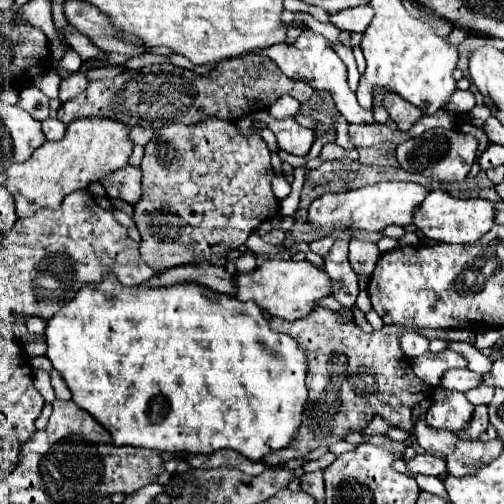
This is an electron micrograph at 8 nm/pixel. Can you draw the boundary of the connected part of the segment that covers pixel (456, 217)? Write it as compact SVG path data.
M433 190L425 200L423 206L415 212L415 226L427 236L437 242L445 244L475 244L485 232L489 232L495 224L497 202L487 198L455 198L449 192Z

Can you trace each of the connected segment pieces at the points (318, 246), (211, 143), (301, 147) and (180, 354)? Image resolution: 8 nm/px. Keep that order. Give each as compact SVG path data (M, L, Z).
M323 236L323 238L319 238L319 240L313 240L311 244L309 244L309 248L313 250L313 252L317 252L319 256L325 256L327 252L329 252L329 248L333 246L333 236Z
M221 118L185 126L169 124L155 132L155 138L145 146L141 160L143 196L133 206L133 220L141 234L141 258L155 272L189 262L225 264L225 252L245 244L259 224L279 214L279 200L273 196L271 180L275 176L269 162L269 148L259 134L245 136L241 130Z
M265 116L265 122L269 130L277 136L277 144L281 150L295 154L295 156L307 156L311 150L311 144L315 140L315 132L309 128L303 128L295 118L283 118L277 120L273 116Z
M107 272L99 284L85 284L83 290L79 290L75 298L55 314L55 318L47 320L45 342L47 342L47 358L67 382L73 394L73 402L79 408L87 410L97 422L101 422L111 432L115 446L141 446L161 452L189 452L189 454L211 454L221 448L231 448L249 460L259 460L273 450L285 448L291 442L291 438L295 438L295 430L299 428L303 406L307 402L307 388L305 388L307 366L303 352L299 350L299 346L295 346L293 338L281 332L273 332L257 304L241 304L235 296L219 294L195 282L181 282L177 286L161 286L161 288L151 288L145 284L123 286L119 284L113 272Z

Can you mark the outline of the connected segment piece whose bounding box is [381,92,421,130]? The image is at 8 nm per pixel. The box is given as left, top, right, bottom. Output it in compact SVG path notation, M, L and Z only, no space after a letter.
M385 92L383 94L383 104L381 104L389 116L395 120L395 124L399 126L399 130L409 130L419 118L419 110L415 110L415 106L411 106L409 102L403 102L403 98L399 98L397 94Z

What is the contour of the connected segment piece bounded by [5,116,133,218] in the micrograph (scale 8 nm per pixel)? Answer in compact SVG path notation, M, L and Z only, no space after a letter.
M77 118L67 124L63 140L45 140L27 162L11 164L7 168L5 186L17 202L17 216L25 218L41 208L59 208L67 194L83 190L87 184L101 180L103 174L127 166L127 160L133 152L129 130L131 126L113 118Z

